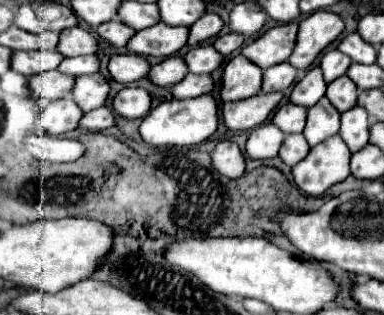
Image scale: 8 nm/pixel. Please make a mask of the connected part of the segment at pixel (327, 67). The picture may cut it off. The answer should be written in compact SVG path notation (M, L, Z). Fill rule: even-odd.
M337 49L325 51L323 57L321 57L321 63L319 63L319 67L321 67L323 77L325 77L327 83L331 83L333 79L345 75L345 71L347 71L349 65L351 65L351 59L347 55L339 53Z

